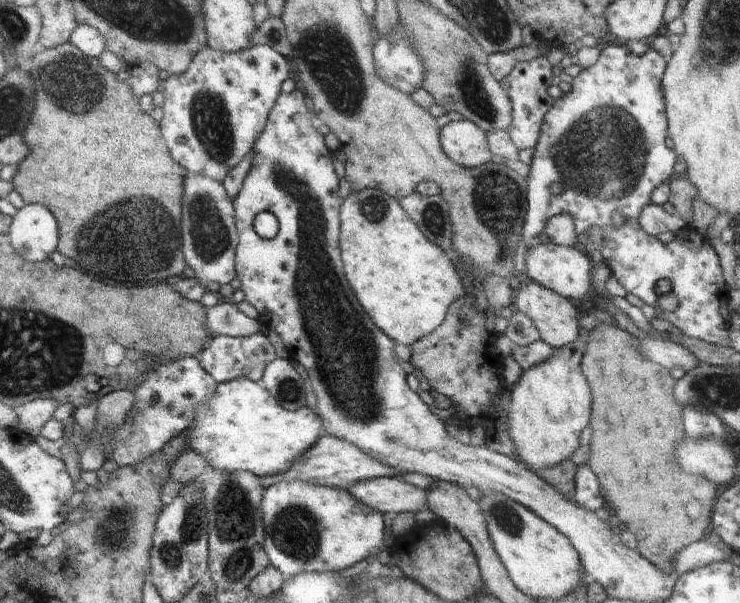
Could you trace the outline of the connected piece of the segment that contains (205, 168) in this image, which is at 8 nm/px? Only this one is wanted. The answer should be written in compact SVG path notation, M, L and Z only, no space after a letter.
M254 45L235 53L217 51L208 46L201 48L186 72L164 76L162 80L164 116L158 126L172 158L186 172L206 175L222 183L230 169L252 154L255 140L264 130L272 107L280 100L280 86L292 74L287 57L270 45Z

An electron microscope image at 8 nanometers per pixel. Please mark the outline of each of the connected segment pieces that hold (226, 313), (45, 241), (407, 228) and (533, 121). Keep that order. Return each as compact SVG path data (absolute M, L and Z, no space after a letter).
M216 303L207 309L205 327L209 336L245 337L260 331L267 333L268 327L261 320L254 320L242 313L236 304Z
M40 203L25 204L12 217L11 243L21 257L32 263L50 259L51 254L58 250L58 218L51 212L51 209Z
M377 188L352 191L339 208L340 248L346 278L353 293L364 307L366 314L386 336L396 343L413 345L418 339L427 337L442 324L448 307L460 297L470 293L450 258L441 248L432 244L423 232L410 220L407 212L397 200L388 197Z
M540 55L530 57L527 62L516 61L514 68L508 73L508 89L505 93L510 99L511 121L506 132L518 151L534 148L538 142L544 115L554 101L546 91L556 81L552 74L552 67L548 59Z

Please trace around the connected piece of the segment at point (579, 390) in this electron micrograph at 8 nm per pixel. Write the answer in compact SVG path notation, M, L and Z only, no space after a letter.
M581 328L576 341L568 343L549 359L525 370L511 391L509 435L520 462L530 470L554 467L570 458L580 447L580 433L590 422L592 395L582 370L580 358L585 352L589 331Z

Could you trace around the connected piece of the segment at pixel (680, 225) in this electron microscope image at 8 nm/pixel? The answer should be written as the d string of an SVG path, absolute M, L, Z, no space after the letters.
M650 203L641 210L639 218L641 229L648 234L658 236L660 232L680 233L688 223L678 214L670 214L661 206Z

